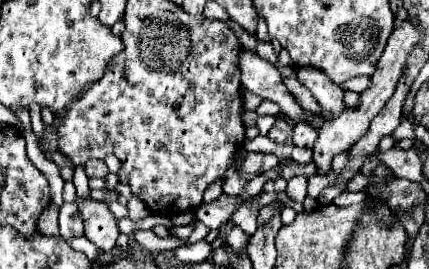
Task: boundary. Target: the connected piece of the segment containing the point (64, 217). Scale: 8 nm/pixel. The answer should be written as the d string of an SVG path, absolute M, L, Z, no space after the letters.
M64 203L60 207L60 237L72 239L84 235L84 223L82 215L78 213L76 203Z

